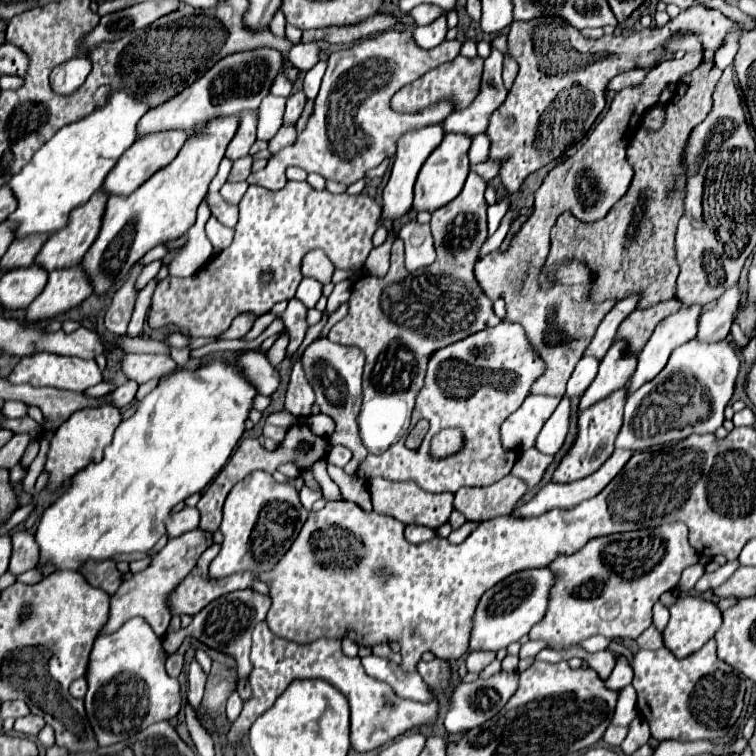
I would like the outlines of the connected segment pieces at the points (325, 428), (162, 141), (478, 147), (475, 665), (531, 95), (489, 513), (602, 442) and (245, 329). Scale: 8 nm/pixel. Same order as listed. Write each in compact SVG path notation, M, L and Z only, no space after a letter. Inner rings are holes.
M323 413L311 415L311 417L307 419L307 425L309 425L309 429L311 429L313 433L317 433L317 435L321 435L321 437L329 437L329 435L335 431L333 419L331 419L329 415L323 415Z
M177 129L159 131L159 133L151 133L151 135L141 135L125 151L125 155L121 155L121 161L117 161L117 165L111 169L109 177L105 179L103 189L109 191L111 195L129 195L129 193L133 193L133 189L137 189L141 183L145 183L153 173L167 167L177 157L177 153L181 151L185 141L187 141L187 133L177 131Z
M485 133L473 137L471 149L469 149L469 159L471 159L471 163L483 163L489 159L489 137Z
M469 651L467 653L467 671L475 671L479 673L485 665L489 665L491 661L495 659L495 653L493 651Z
M701 5L681 11L665 27L641 29L633 35L605 35L601 39L583 37L573 25L561 21L561 17L537 17L535 21L513 21L509 27L509 55L519 63L517 79L505 99L505 103L491 115L487 135L491 137L491 159L503 159L501 179L508 193L515 193L521 187L529 173L549 165L553 159L559 159L571 145L581 141L591 129L595 119L605 107L605 87L607 83L633 67L653 67L663 53L677 51L703 51L707 45L721 47L721 29L731 29L733 21L727 19L721 11L705 9ZM577 49L579 49L579 85L577 85Z
M507 475L493 487L461 489L455 493L455 509L467 517L467 521L485 521L497 515L511 515L517 501L527 493L527 485Z
M627 387L613 391L609 397L601 399L601 401L597 401L595 405L591 405L591 407L587 407L587 409L581 411L577 441L575 441L575 445L569 449L569 453L563 457L561 465L555 469L553 481L557 481L557 483L569 483L569 481L583 479L583 477L595 473L595 471L609 459L609 455L613 453L615 437L617 437L617 433L619 433L619 429L621 429L623 405L625 405L625 401L627 401Z
M241 315L241 317L235 319L235 323L231 325L231 329L229 329L227 333L223 333L219 336L219 340L241 339L241 337L245 337L245 335L249 333L251 325L253 325L253 319Z

